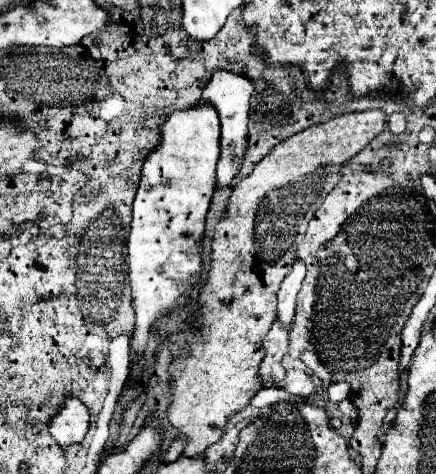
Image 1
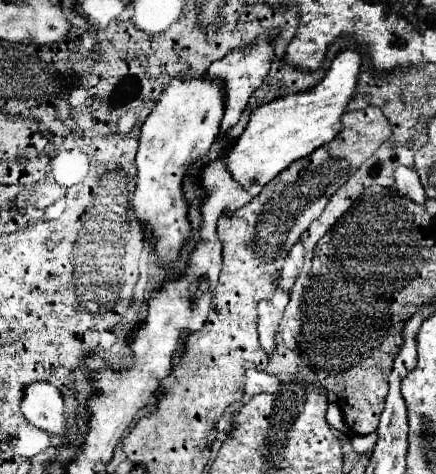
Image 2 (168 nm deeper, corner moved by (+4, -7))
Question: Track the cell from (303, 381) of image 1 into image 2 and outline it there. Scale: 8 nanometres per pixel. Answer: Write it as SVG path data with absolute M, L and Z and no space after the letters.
M247 370L247 380L245 380L245 394L247 396L255 396L261 392L267 394L275 394L281 386L281 380L267 374L267 372L259 372L259 370Z

